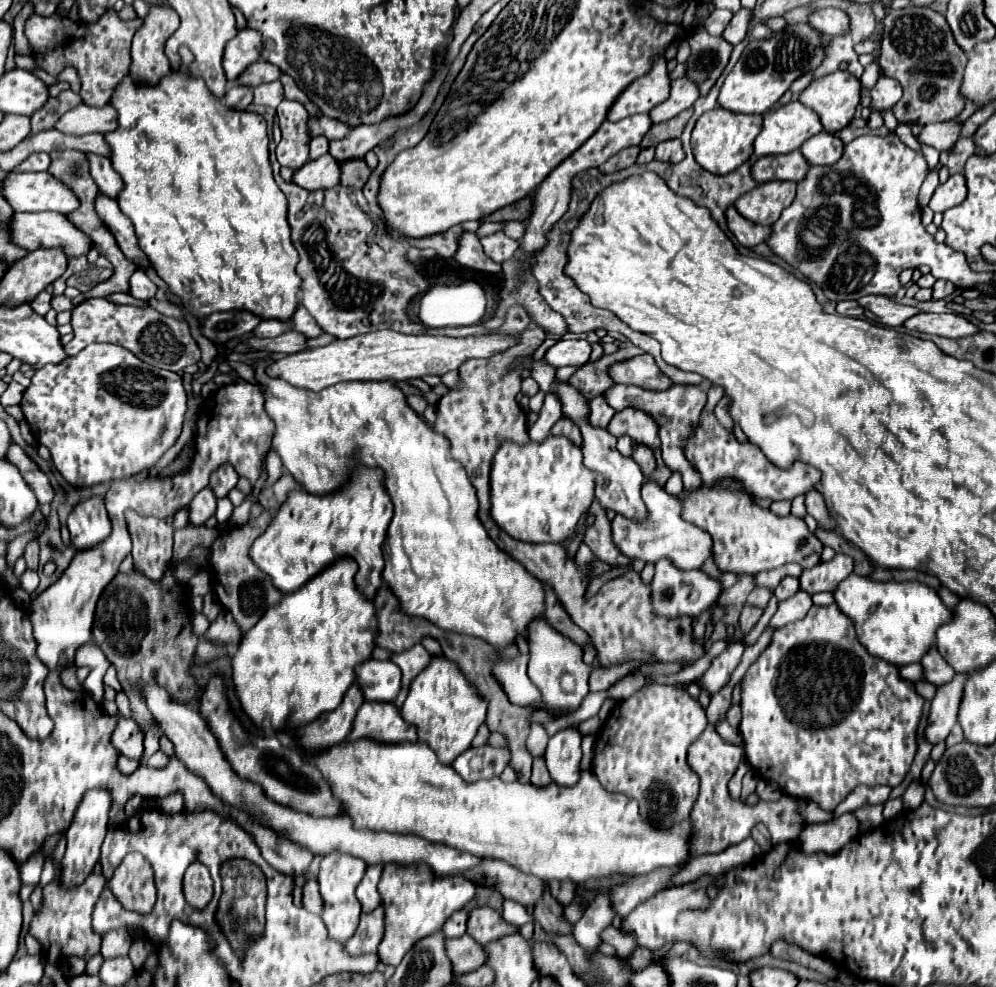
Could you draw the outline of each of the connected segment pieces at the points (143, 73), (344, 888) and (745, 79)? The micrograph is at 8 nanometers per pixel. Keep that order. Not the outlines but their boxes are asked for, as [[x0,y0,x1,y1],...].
[[130,4,178,82],[318,854,366,942],[718,22,824,114]]

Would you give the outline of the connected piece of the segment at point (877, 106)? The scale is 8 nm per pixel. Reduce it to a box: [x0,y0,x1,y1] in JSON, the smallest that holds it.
[870,74,902,112]

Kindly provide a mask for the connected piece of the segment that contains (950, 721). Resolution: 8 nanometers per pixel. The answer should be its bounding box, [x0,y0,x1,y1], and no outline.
[926,674,968,744]

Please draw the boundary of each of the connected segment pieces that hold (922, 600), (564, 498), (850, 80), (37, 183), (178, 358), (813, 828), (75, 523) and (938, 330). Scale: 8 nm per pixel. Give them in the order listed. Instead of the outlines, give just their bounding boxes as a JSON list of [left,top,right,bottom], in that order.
[[834,574,952,666],[490,436,596,542],[798,70,860,132],[2,172,80,216],[64,298,200,372],[800,812,860,854],[68,496,112,550],[904,312,980,338]]

